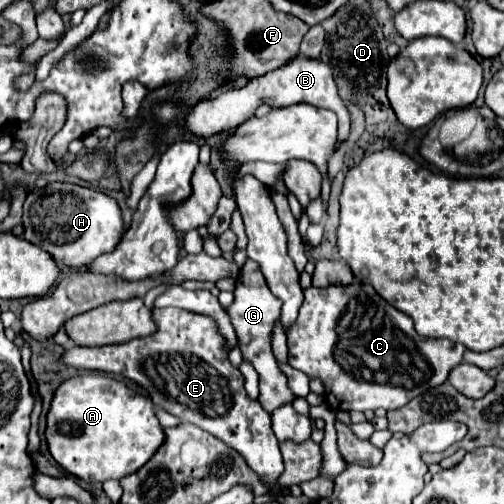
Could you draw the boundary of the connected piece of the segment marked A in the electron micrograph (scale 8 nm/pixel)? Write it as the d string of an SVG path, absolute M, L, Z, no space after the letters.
M82 374L64 380L54 390L44 436L52 458L66 472L86 482L118 480L136 472L164 440L150 398L132 392L124 382L106 374Z

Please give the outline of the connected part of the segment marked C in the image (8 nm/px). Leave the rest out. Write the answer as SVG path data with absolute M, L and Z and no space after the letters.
M352 282L350 286L326 286L326 288L306 288L304 290L304 302L302 302L302 308L298 310L298 318L294 320L294 324L286 330L286 336L288 336L288 364L296 370L302 370L310 380L312 378L318 378L322 380L324 384L324 402L334 410L344 410L344 412L350 412L350 410L376 410L376 408L384 408L384 410L396 410L396 408L402 408L406 406L412 398L416 398L418 394L426 392L428 388L434 388L434 386L440 386L446 382L450 370L454 366L458 366L464 358L464 352L466 352L466 346L458 344L458 342L450 342L450 340L432 340L432 338L422 338L414 326L412 326L412 320L398 312L394 306L390 306L386 300L382 300L382 296L376 294L376 290L370 286L370 284L360 284L360 282Z

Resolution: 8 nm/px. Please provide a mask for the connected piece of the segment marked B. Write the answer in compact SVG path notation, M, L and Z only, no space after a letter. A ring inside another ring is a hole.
M298 54L294 58L294 62L288 62L286 66L280 66L274 72L266 72L262 76L256 76L256 78L248 80L248 84L244 88L224 92L214 100L200 102L200 104L192 106L190 112L188 112L188 120L186 120L186 130L192 132L198 138L208 138L210 134L216 134L220 130L236 128L242 122L246 122L256 112L256 108L264 102L270 104L272 108L284 108L284 106L292 106L292 104L298 104L298 102L312 104L316 108L328 108L328 110L336 112L336 116L338 116L338 124L340 124L338 142L348 138L350 112L348 112L346 104L342 102L342 98L338 96L336 82L332 78L330 66L326 66L324 62L318 62L318 60L306 60L302 54Z

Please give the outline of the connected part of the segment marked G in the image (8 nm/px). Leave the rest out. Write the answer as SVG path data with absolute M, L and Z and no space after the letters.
M246 260L246 264L242 266L242 272L240 272L240 278L236 282L233 294L234 301L226 308L226 312L234 330L236 330L242 356L252 362L252 366L256 368L256 372L260 376L258 402L262 404L262 408L266 412L272 412L274 408L294 400L294 394L286 384L286 376L280 372L280 368L276 364L276 358L272 354L272 348L270 348L270 334L272 334L272 328L274 328L274 320L280 318L282 302L270 292L270 288L266 286L266 280L264 280L264 276L258 270L258 264L254 260Z

